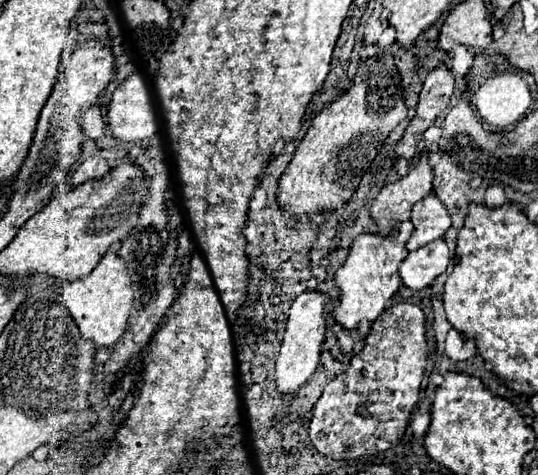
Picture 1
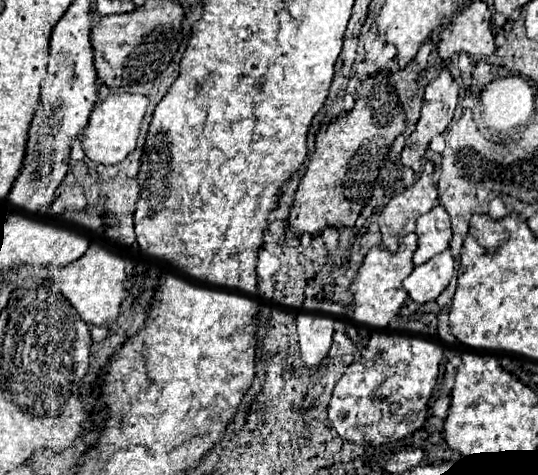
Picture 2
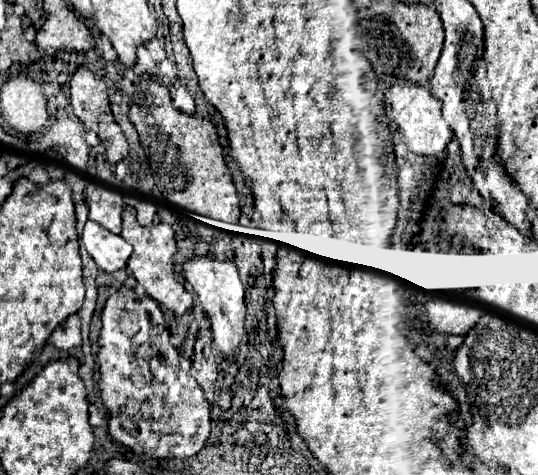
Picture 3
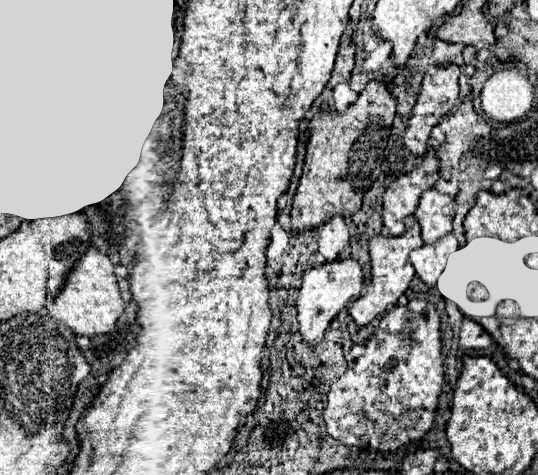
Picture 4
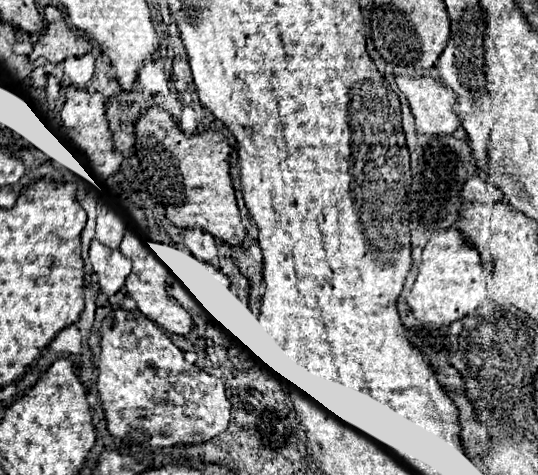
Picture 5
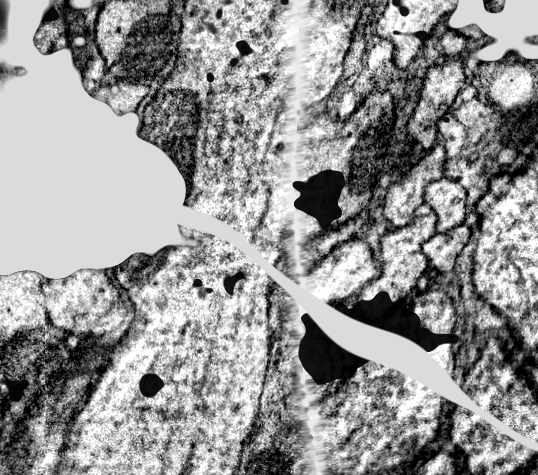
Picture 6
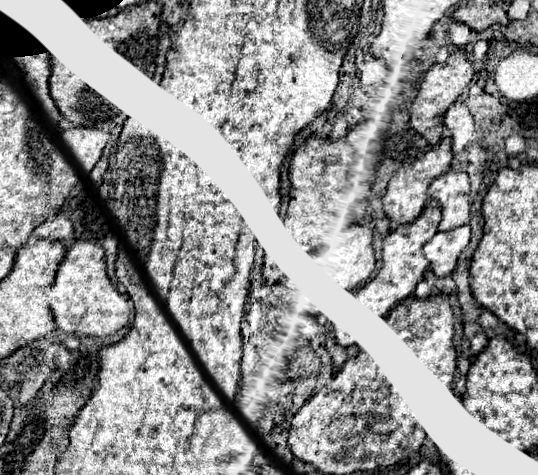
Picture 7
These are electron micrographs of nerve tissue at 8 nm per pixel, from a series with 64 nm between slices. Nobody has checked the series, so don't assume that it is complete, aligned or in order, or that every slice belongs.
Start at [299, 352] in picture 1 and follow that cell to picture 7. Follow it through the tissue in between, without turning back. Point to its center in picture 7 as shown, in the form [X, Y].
[346, 262]

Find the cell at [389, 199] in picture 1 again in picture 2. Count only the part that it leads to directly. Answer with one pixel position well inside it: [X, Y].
[399, 218]

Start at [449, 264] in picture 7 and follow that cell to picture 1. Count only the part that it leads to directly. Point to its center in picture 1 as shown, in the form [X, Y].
[420, 269]

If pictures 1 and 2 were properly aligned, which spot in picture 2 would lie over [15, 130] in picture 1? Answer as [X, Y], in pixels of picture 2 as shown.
[0, 149]

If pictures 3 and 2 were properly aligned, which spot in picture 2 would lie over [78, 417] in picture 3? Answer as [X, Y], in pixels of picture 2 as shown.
[463, 406]

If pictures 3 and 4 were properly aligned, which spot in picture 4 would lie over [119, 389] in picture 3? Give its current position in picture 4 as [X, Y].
[417, 384]

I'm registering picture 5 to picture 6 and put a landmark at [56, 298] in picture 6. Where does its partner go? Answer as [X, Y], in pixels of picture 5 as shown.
[476, 277]

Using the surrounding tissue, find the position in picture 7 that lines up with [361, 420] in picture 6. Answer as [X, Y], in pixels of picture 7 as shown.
[348, 417]

